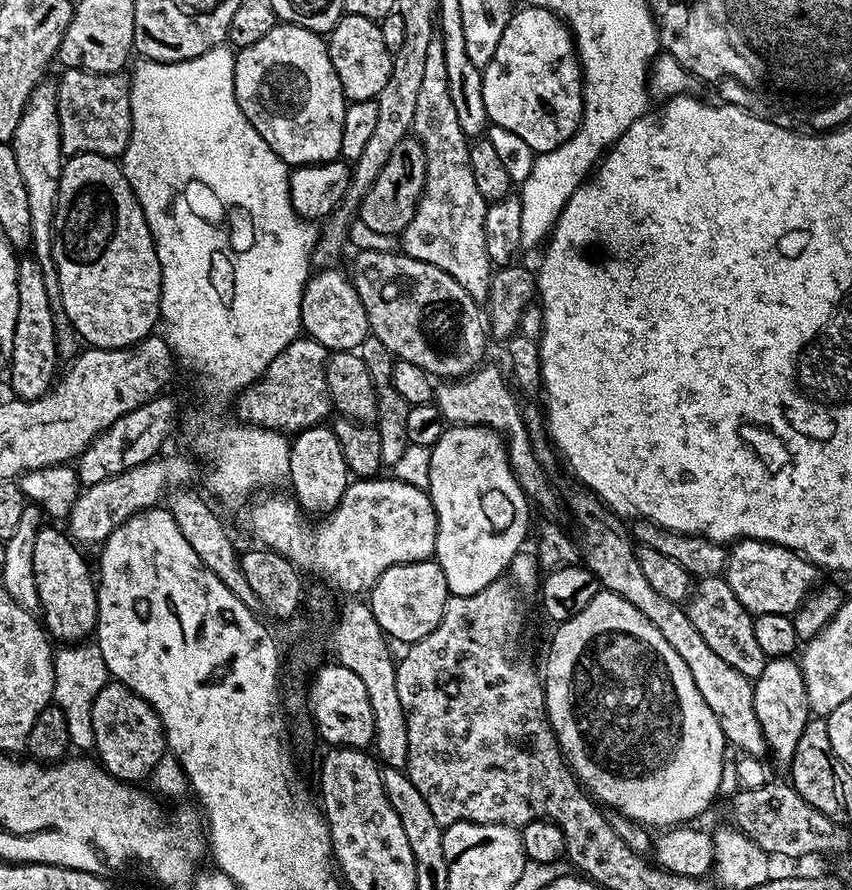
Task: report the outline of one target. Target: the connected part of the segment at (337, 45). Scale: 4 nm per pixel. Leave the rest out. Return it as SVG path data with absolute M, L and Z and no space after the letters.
M343 15L340 21L332 27L332 31L326 36L326 50L330 54L330 66L332 72L338 74L340 90L345 101L375 100L378 94L382 94L382 86L390 82L390 70L392 69L392 54L382 38L382 30L377 21L361 16Z

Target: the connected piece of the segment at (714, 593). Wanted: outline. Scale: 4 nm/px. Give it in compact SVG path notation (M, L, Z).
M723 575L703 577L695 585L694 595L687 601L686 611L698 634L702 634L702 639L708 643L710 650L714 650L714 654L718 654L718 658L734 666L734 670L748 680L755 681L762 674L766 657L762 654L762 646L758 646L758 638L754 638L754 617L745 610L742 602L738 602Z

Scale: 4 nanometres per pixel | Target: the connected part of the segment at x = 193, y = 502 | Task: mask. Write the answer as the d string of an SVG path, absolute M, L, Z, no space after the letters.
M185 486L171 488L165 496L164 506L178 524L178 530L185 535L186 542L190 543L203 565L221 578L226 588L250 611L259 613L262 610L258 594L251 589L246 574L242 571L240 556L236 552L234 544L221 520L214 514L207 502L196 492L194 488Z

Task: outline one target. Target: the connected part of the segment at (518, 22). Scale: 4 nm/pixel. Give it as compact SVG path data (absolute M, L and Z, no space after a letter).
M522 8L513 11L502 42L498 42L498 50L494 50L494 58L482 69L482 99L486 101L486 114L492 124L506 126L506 130L519 134L539 154L562 146L562 142L580 128L584 113L584 78L580 58L576 55L576 42L568 25L545 8Z

